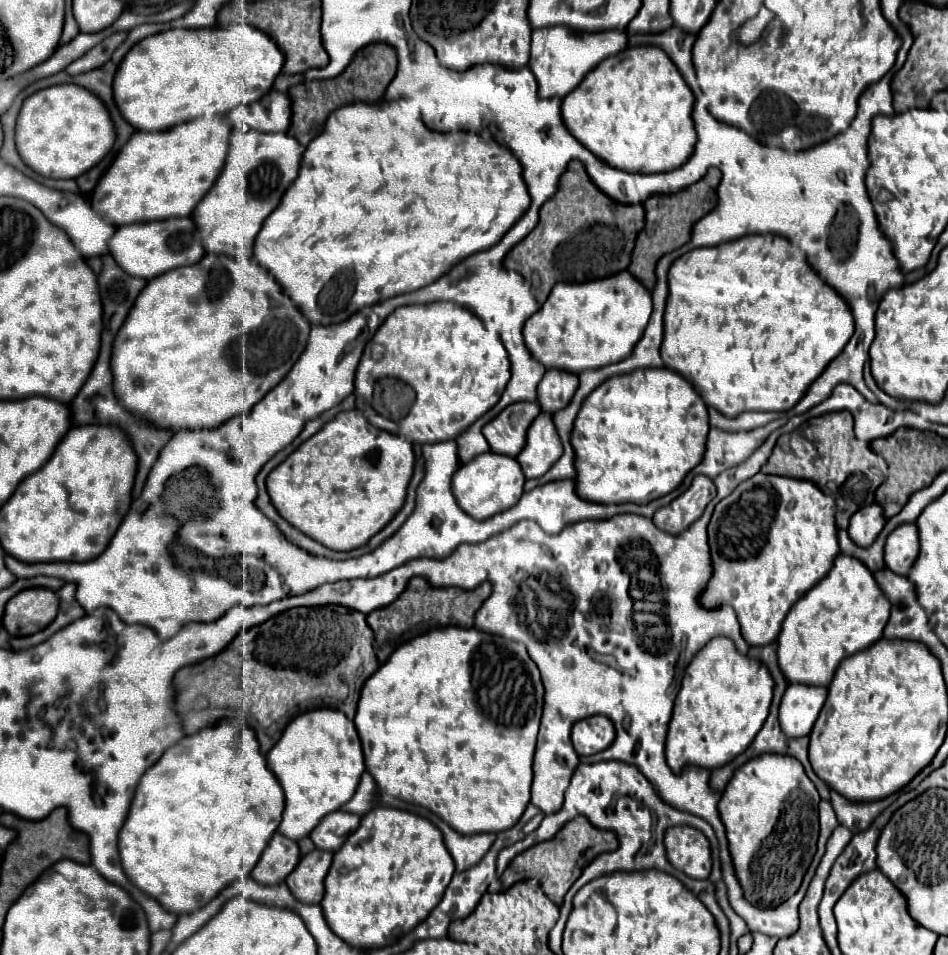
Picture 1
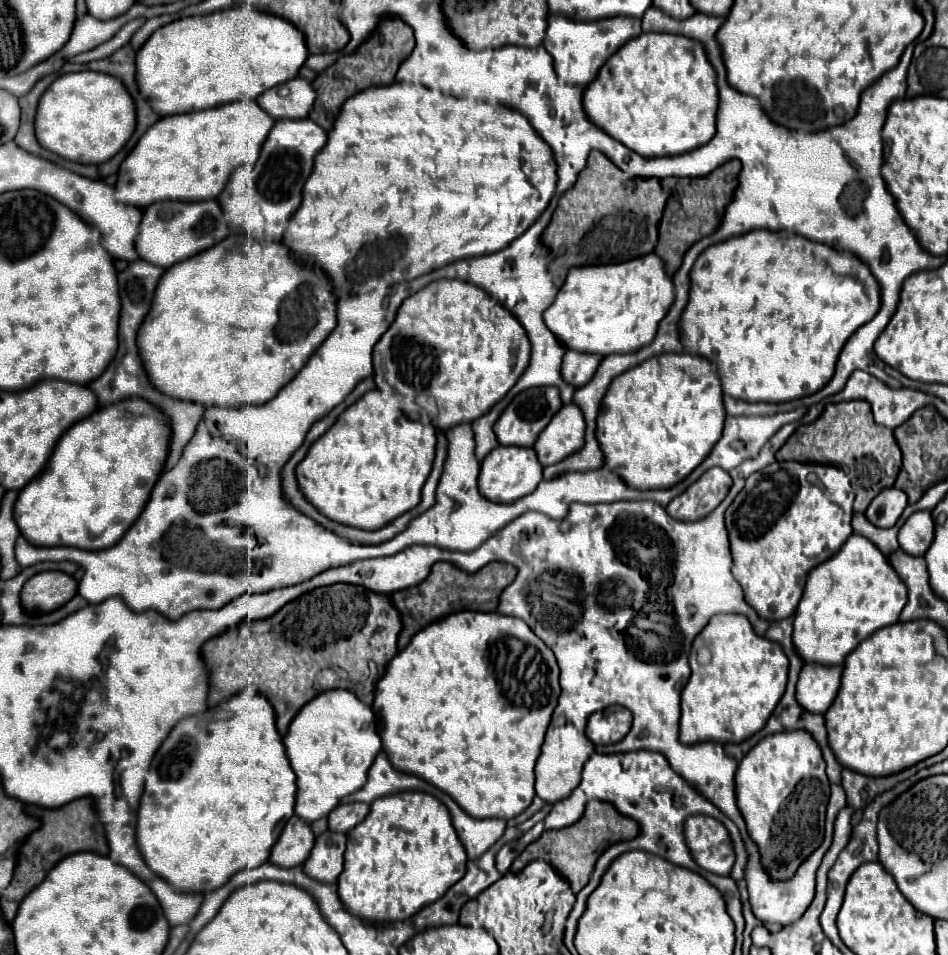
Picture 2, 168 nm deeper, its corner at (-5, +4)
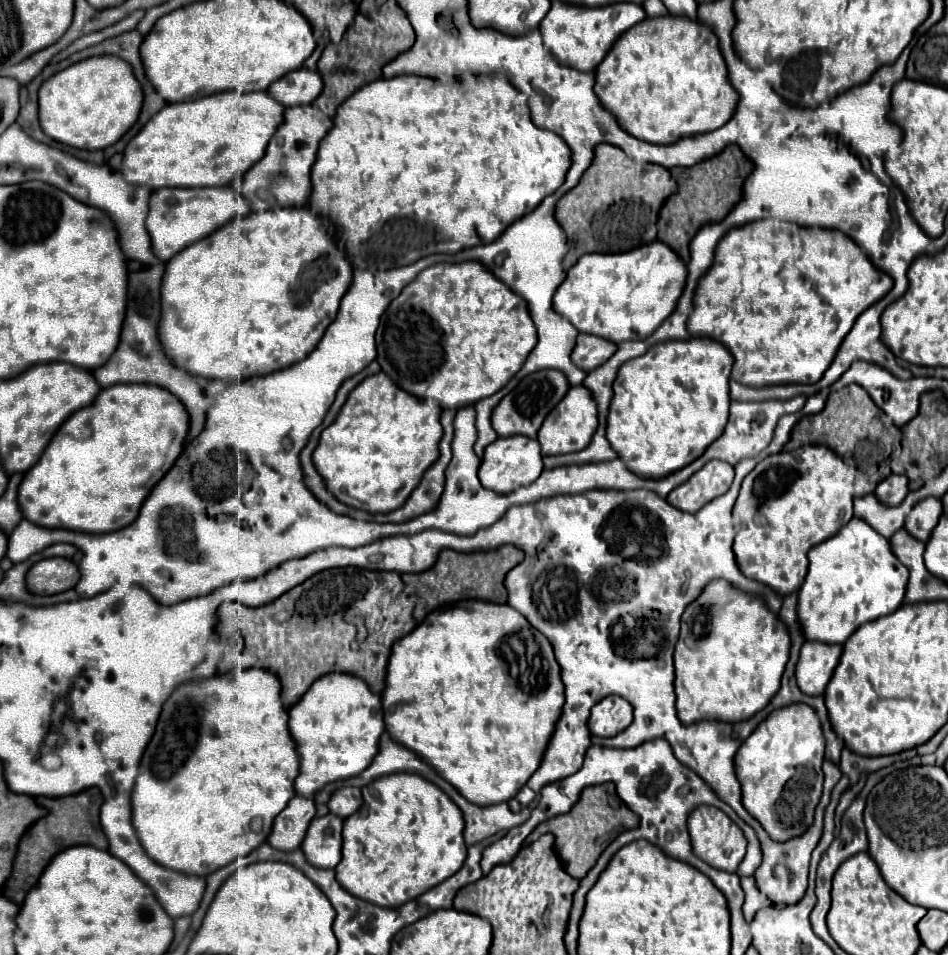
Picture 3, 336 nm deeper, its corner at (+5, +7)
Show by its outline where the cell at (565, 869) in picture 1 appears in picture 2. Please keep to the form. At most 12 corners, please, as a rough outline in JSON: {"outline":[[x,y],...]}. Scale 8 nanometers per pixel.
{"outline":[[610,803],[574,825],[544,831],[512,863],[550,863],[578,893],[608,845],[638,835]]}

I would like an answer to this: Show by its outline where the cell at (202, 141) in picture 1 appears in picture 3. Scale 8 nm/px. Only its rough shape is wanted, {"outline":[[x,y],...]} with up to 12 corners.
{"outline":[[268,92],[164,106],[122,174],[226,186],[262,160],[284,106]]}

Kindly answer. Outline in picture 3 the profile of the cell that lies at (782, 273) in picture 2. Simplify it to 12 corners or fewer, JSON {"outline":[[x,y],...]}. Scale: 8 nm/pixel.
{"outline":[[728,230],[688,330],[814,384],[894,280],[838,230]]}

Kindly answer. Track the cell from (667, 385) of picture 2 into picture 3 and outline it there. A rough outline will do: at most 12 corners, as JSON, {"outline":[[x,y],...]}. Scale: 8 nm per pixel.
{"outline":[[668,340],[614,382],[608,440],[664,478],[722,434],[732,354]]}

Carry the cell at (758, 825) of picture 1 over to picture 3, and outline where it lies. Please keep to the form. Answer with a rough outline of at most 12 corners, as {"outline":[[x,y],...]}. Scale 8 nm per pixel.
{"outline":[[816,710],[772,712],[742,742],[746,810],[778,842],[822,794]]}

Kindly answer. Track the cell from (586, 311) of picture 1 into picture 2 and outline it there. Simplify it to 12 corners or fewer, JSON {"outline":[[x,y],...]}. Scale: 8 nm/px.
{"outline":[[658,255],[570,269],[544,323],[570,351],[646,347],[674,301]]}

